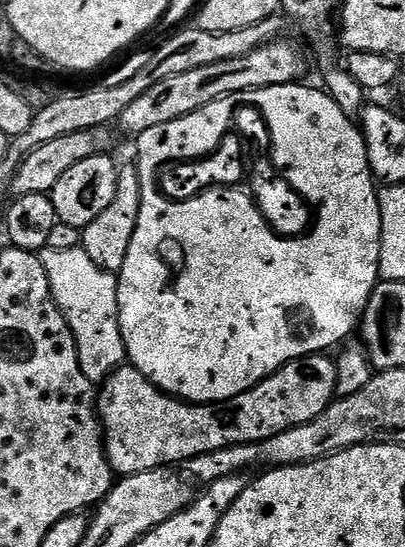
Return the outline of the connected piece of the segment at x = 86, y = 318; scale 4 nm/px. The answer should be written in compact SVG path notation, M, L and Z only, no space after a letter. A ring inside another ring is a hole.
M80 247L68 251L43 249L41 254L54 302L68 319L78 348L78 362L86 378L101 383L127 360L124 339L118 322L118 279L105 273Z

